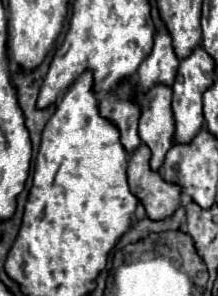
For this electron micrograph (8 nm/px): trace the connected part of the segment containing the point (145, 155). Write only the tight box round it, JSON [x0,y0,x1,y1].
[127,145,181,221]

